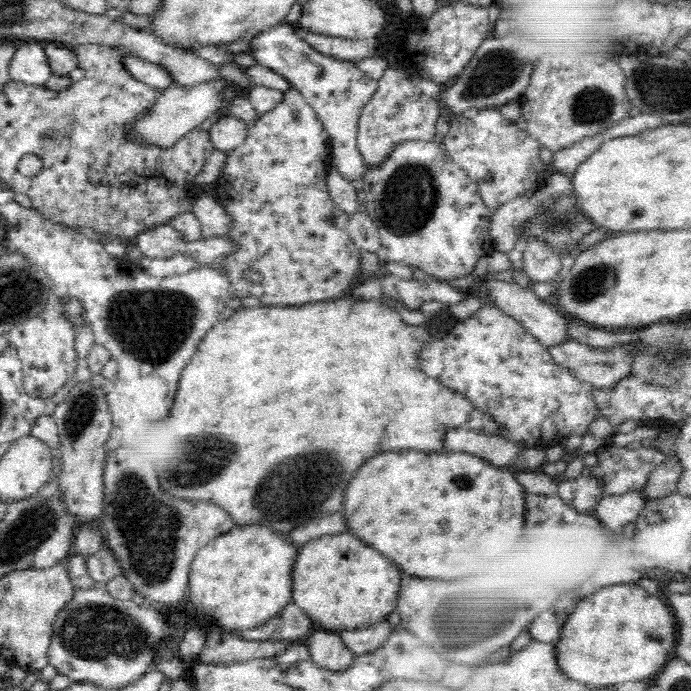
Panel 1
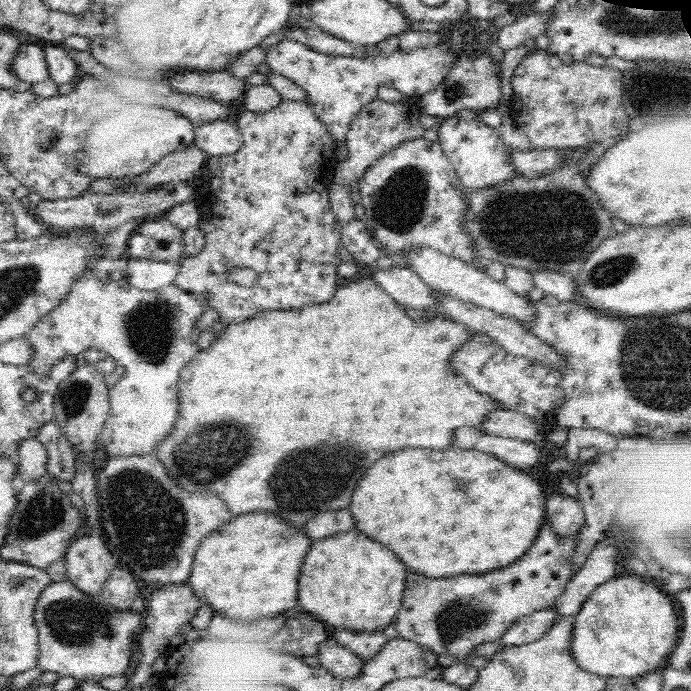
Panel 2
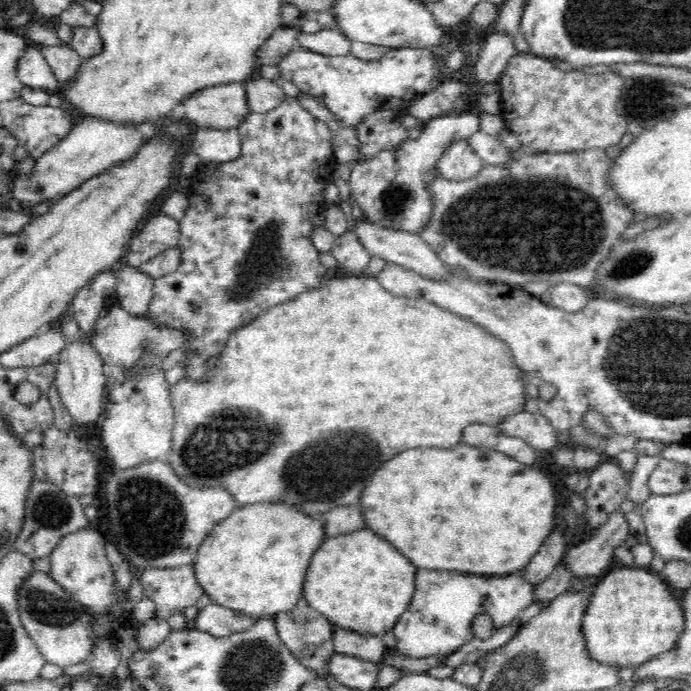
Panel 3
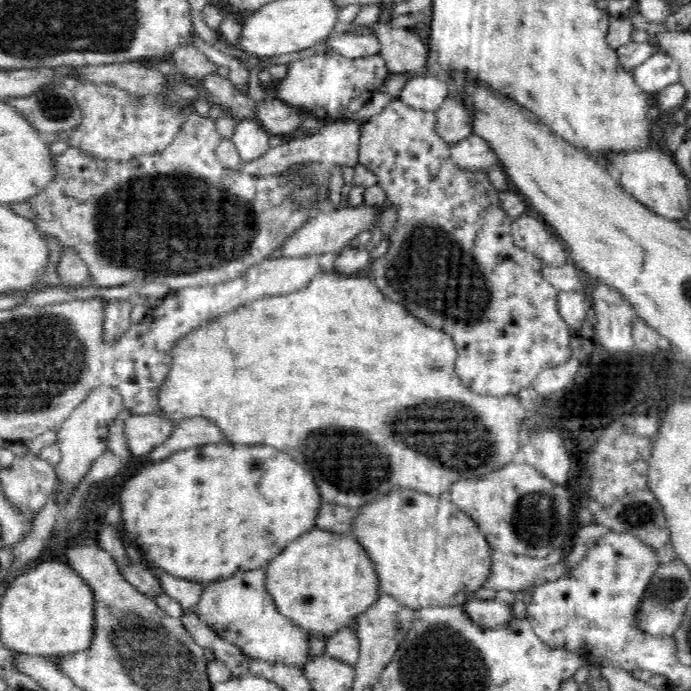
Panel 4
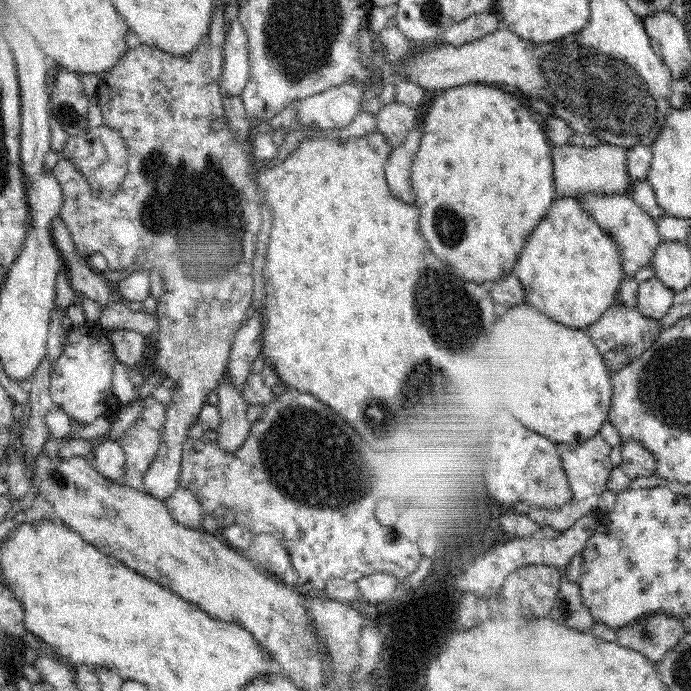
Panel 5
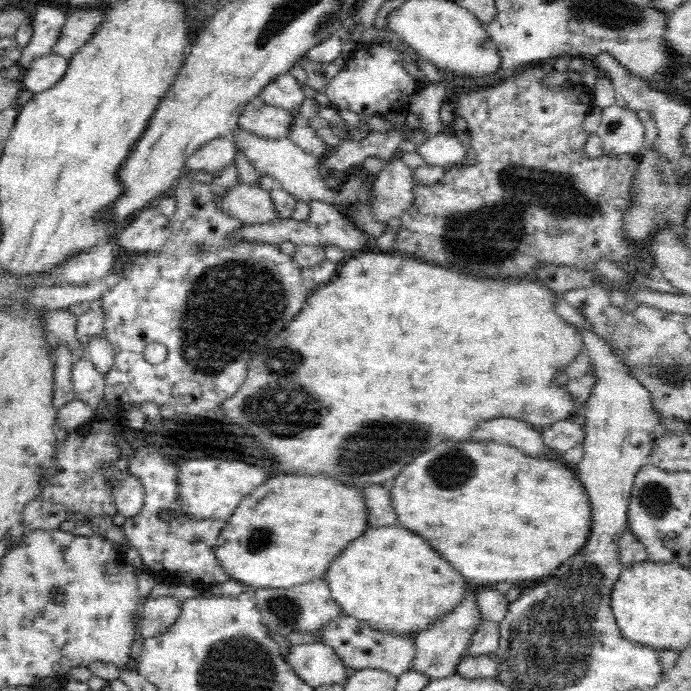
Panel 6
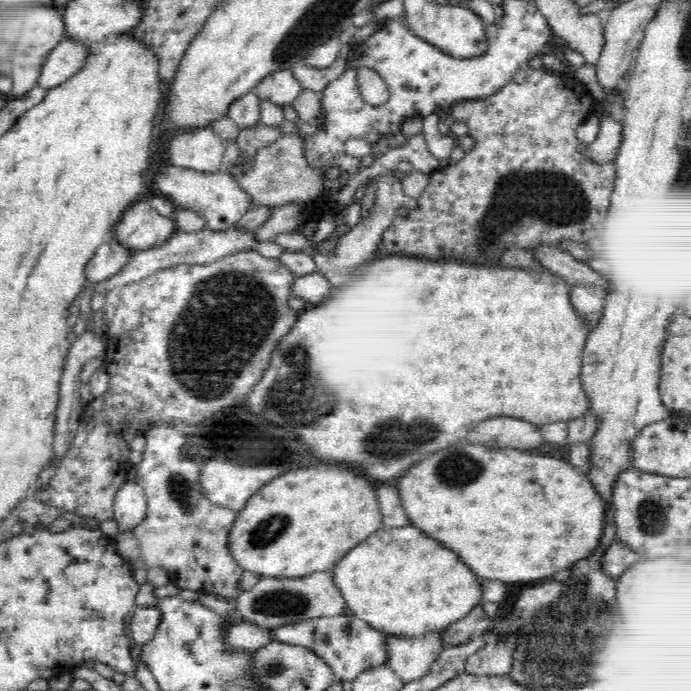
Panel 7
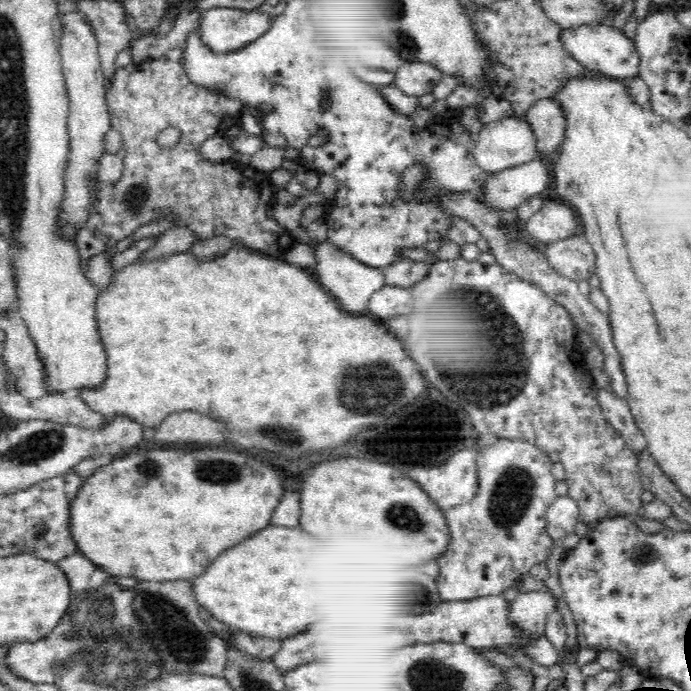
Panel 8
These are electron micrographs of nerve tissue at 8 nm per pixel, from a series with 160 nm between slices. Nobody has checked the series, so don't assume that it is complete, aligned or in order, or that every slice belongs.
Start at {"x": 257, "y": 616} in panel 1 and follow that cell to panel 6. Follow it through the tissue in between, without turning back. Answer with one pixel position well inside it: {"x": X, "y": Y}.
{"x": 289, "y": 530}

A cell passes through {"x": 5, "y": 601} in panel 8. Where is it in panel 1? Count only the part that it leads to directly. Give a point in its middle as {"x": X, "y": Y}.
{"x": 620, "y": 634}

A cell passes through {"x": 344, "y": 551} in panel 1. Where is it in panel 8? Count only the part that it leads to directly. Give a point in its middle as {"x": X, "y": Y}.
{"x": 272, "y": 586}

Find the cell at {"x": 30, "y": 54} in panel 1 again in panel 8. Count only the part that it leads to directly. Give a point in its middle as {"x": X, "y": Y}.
{"x": 601, "y": 48}

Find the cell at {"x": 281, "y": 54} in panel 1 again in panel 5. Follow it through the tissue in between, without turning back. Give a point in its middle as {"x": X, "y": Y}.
{"x": 81, "y": 379}

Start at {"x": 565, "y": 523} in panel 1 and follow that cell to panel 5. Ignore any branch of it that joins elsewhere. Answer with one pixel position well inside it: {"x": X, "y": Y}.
{"x": 636, "y": 234}

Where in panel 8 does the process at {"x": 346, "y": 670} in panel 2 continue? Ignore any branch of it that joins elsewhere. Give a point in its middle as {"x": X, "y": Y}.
{"x": 313, "y": 685}

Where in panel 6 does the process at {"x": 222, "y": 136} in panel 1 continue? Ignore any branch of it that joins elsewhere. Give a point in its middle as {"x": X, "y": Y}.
{"x": 220, "y": 153}

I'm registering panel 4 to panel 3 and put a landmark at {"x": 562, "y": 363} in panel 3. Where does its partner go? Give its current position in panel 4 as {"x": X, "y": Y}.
{"x": 128, "y": 363}

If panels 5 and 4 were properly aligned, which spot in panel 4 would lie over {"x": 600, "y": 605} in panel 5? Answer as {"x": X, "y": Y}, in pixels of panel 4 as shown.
{"x": 647, "y": 547}

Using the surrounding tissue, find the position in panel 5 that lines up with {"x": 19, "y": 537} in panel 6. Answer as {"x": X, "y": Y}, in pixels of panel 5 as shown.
{"x": 595, "y": 630}

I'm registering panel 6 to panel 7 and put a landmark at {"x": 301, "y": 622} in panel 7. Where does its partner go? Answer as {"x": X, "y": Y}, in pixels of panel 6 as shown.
{"x": 301, "y": 622}

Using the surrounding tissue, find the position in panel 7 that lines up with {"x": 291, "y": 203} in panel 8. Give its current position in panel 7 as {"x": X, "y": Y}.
{"x": 399, "y": 203}

